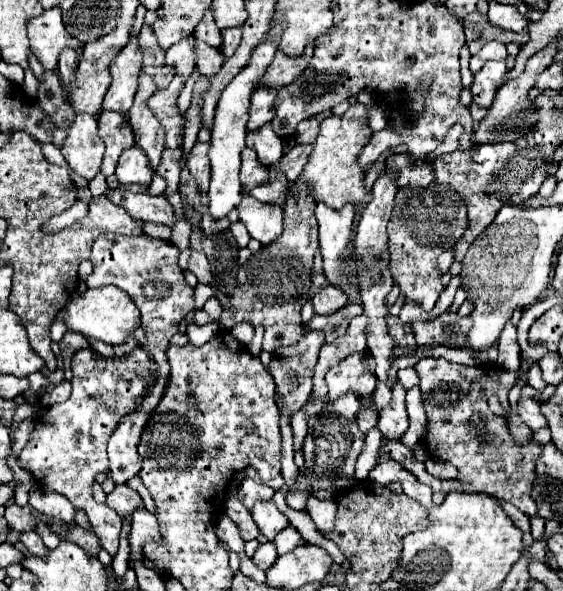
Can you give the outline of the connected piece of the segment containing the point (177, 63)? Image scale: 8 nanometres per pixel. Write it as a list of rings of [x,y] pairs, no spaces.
[[[190,35],[188,39],[174,43],[174,47],[166,51],[166,57],[168,65],[172,65],[176,73],[180,73],[182,79],[186,81],[196,65],[196,39]]]

